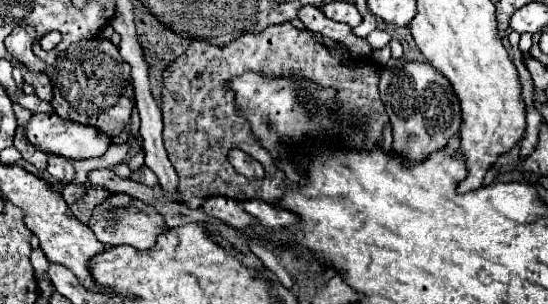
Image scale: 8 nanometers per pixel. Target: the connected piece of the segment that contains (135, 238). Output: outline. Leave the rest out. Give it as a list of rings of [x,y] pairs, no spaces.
[[[114,194],[114,196],[106,198],[106,202],[102,202],[100,206],[94,208],[94,214],[92,214],[88,226],[92,228],[92,232],[96,234],[96,238],[102,244],[106,244],[106,246],[128,244],[128,246],[134,246],[136,250],[148,250],[150,246],[156,244],[158,234],[162,234],[166,230],[164,220],[156,212],[156,208],[152,208],[128,194]]]

